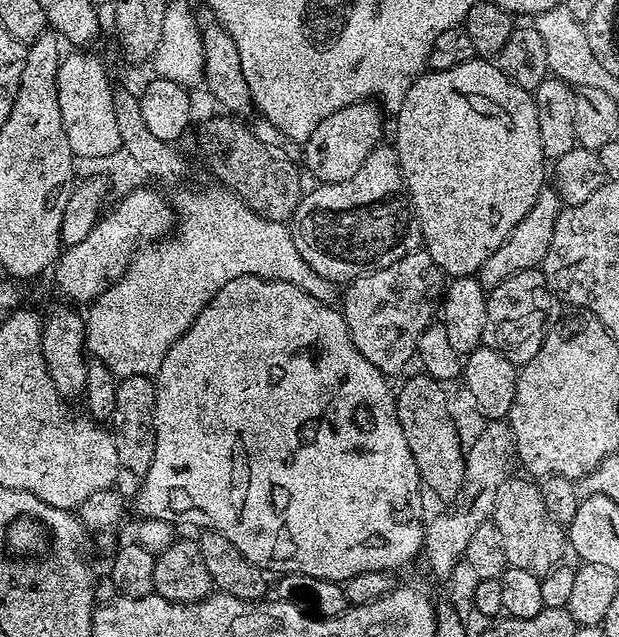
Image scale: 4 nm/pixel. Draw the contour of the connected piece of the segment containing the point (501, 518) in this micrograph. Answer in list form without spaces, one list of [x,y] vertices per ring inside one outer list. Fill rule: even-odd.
[[[509,478],[502,486],[502,490],[498,490],[492,520],[498,534],[502,536],[502,547],[506,550],[509,565],[543,574],[565,559],[566,532],[548,512],[546,502],[542,502],[539,487],[533,481],[531,484],[528,480],[516,479]]]

